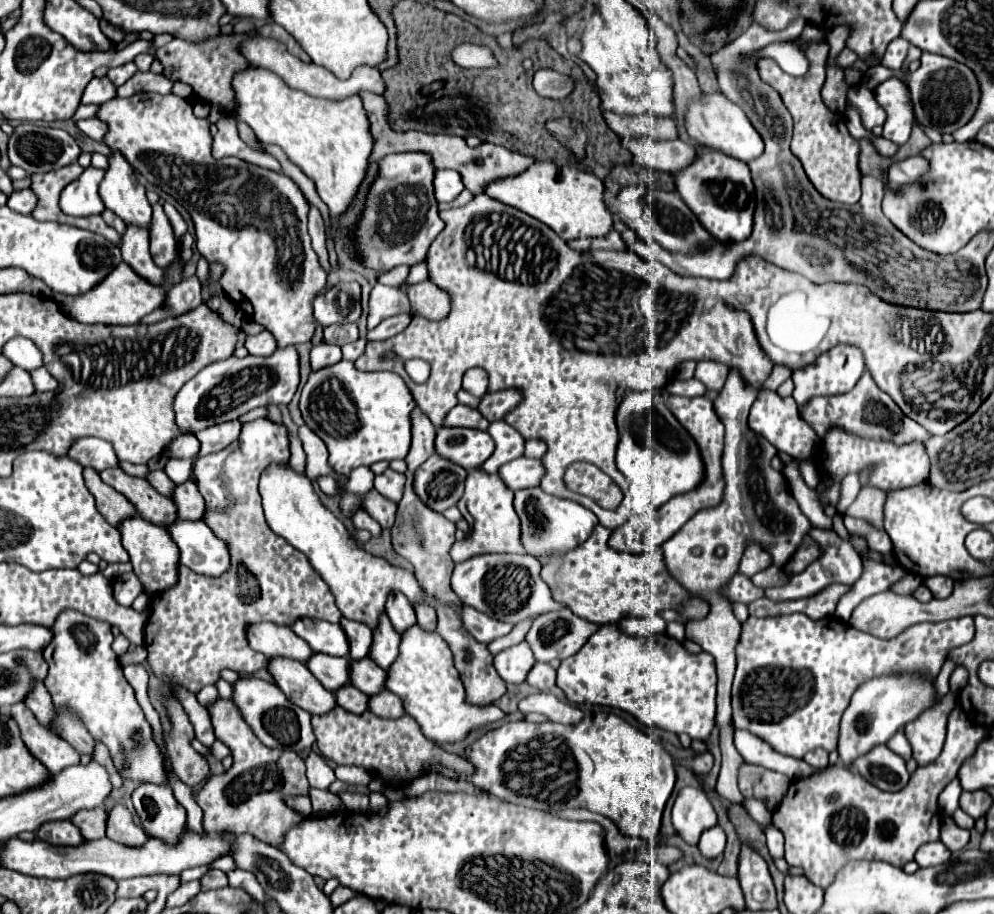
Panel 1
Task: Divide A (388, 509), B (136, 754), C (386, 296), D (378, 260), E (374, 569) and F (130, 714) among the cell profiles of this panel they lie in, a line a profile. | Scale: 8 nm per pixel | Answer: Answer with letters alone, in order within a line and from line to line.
A
B F
C
D
E

